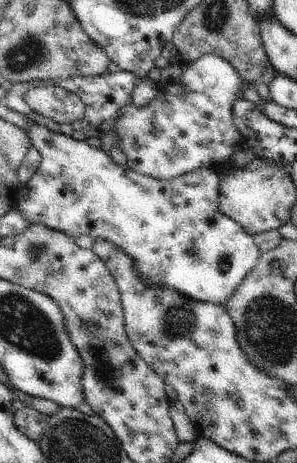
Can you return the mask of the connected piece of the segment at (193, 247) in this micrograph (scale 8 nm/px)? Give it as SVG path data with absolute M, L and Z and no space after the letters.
M33 121L30 122L31 130L28 131L29 136L33 138L33 147L38 148L42 152L43 164L37 176L21 190L18 208L26 214L26 217L33 224L43 223L53 230L66 232L66 234L74 239L80 238L80 236L90 235L94 240L104 238L105 240L113 241L116 245L122 247L125 252L132 252L131 255L137 260L137 268L139 269L141 277L146 279L149 285L171 287L198 301L212 301L213 303L219 303L224 306L229 304L232 296L242 287L242 284L245 283L245 279L250 275L250 272L254 269L258 260L261 259L263 252L258 250L258 246L256 246L254 240L252 240L252 235L244 229L242 224L224 215L219 210L221 208L220 198L223 184L222 178L219 176L220 172L210 168L204 168L202 171L192 172L192 175L185 175L177 180L159 180L150 175L136 172L136 170L129 168L126 164L123 166L121 166L121 164L116 164L116 162L112 160L110 154L106 154L101 148L90 146L86 141L80 141L70 136L53 132L50 128L41 126Z

